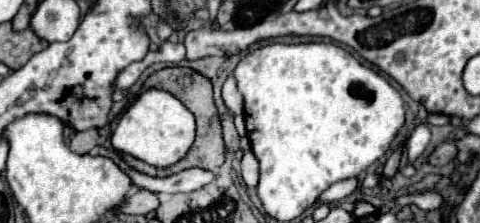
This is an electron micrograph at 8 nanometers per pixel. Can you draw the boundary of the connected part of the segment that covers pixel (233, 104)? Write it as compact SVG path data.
M229 76L227 82L223 84L223 100L225 100L227 108L229 108L235 116L243 114L243 98L239 96L239 90L237 90L237 86L235 86L233 76Z

